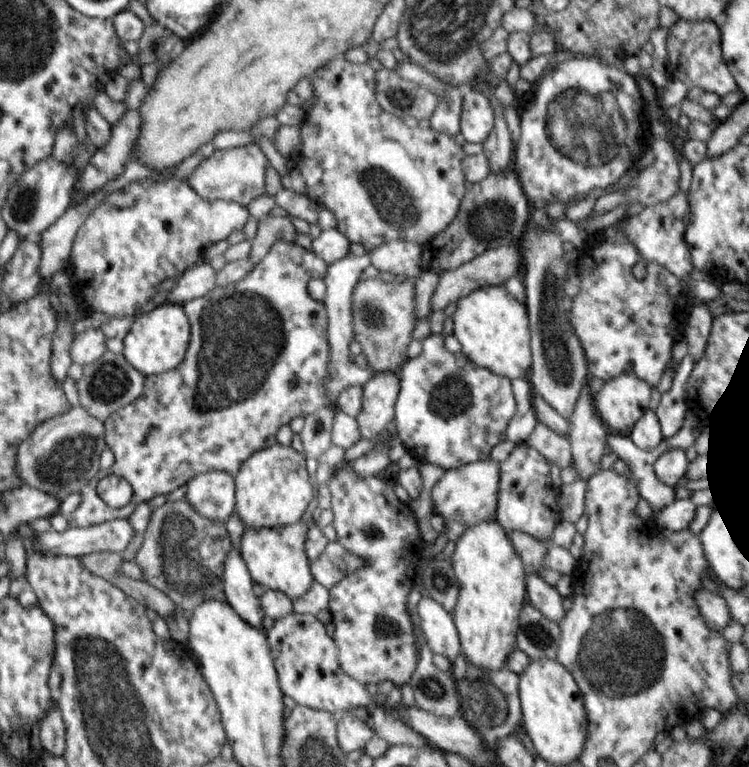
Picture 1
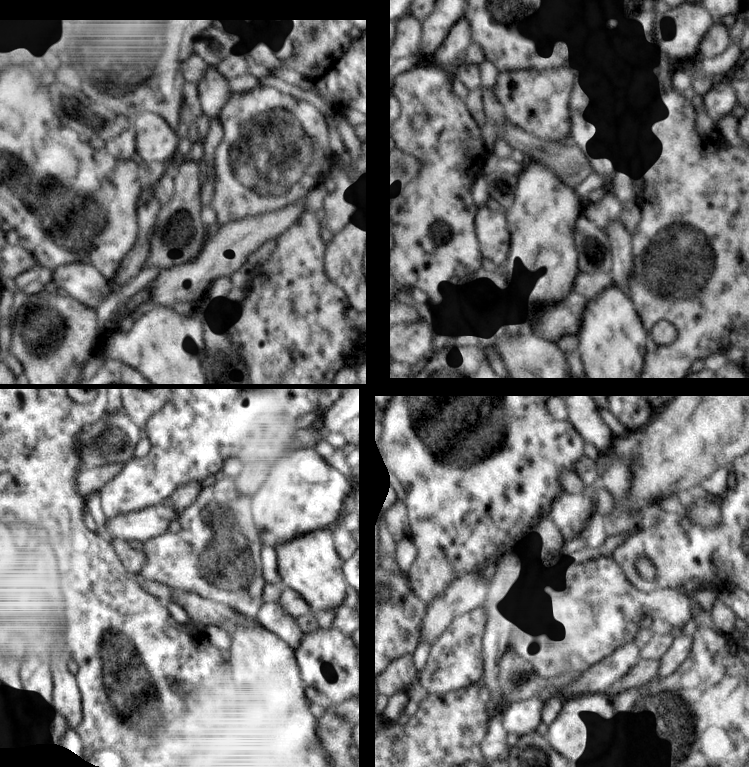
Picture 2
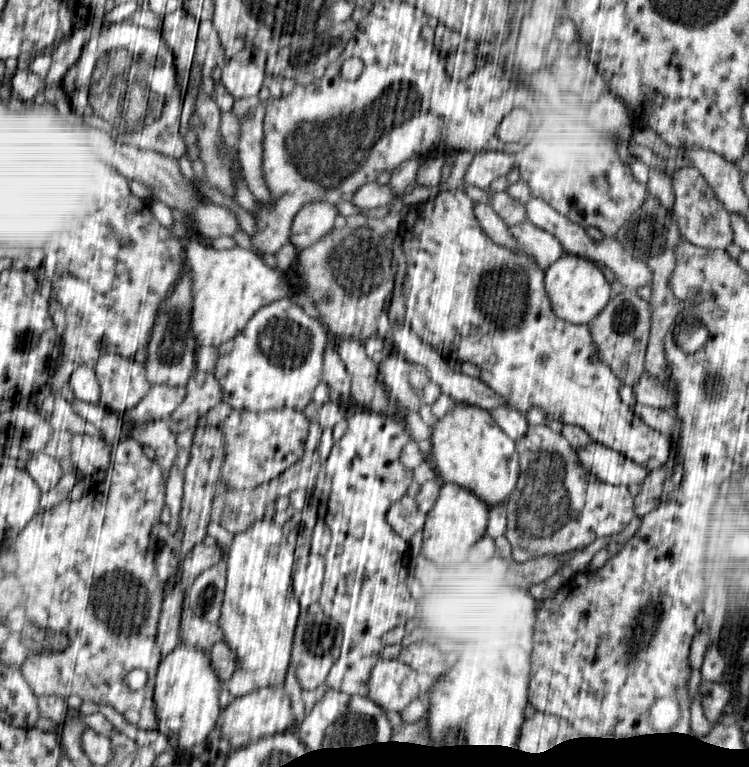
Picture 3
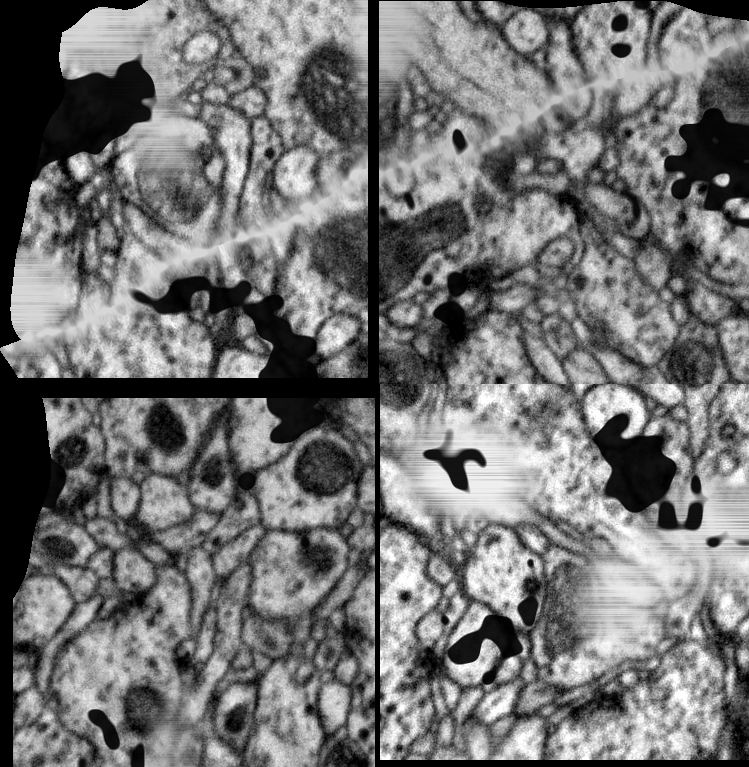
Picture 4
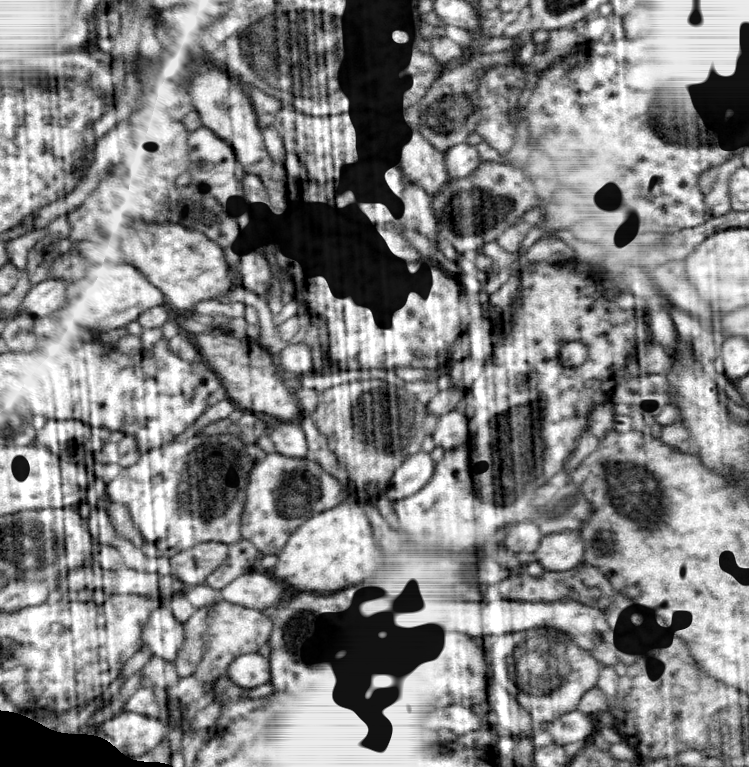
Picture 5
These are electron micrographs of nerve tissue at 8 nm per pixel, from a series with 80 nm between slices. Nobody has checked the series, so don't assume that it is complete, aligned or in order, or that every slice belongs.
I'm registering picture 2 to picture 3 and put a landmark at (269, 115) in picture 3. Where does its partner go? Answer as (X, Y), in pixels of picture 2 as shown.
(134, 179)

